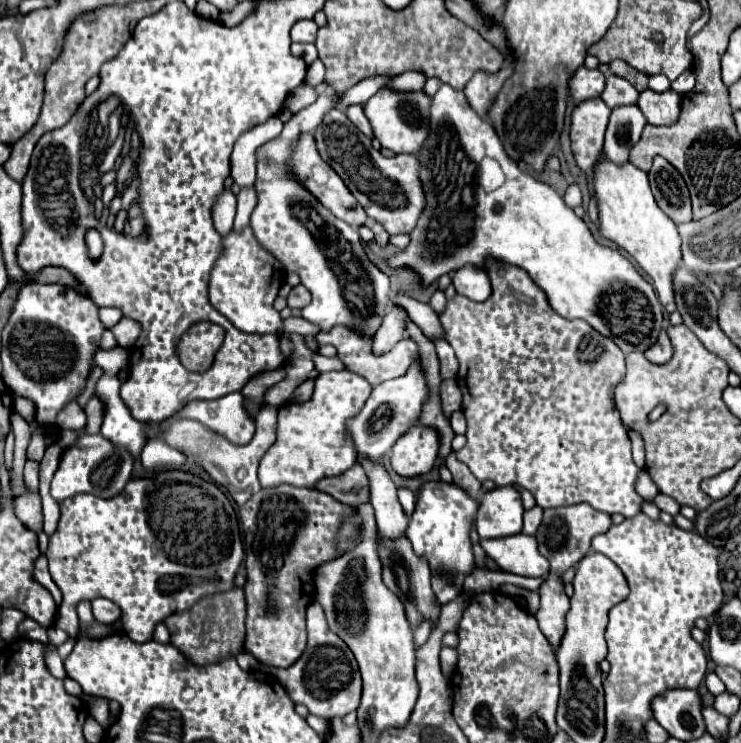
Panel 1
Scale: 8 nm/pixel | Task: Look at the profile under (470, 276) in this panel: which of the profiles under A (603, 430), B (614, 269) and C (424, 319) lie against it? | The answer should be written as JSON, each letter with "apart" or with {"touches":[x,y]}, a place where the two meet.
{"A":{"touches":[479,301]},"B":{"touches":[471,266]},"C":"apart"}

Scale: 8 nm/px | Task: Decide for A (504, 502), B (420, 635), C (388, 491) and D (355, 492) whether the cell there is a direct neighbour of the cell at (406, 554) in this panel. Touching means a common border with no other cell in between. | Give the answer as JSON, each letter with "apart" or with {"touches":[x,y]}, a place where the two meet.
{"A":"apart","B":{"touches":[423,621]},"C":{"touches":[390,539]},"D":"apart"}

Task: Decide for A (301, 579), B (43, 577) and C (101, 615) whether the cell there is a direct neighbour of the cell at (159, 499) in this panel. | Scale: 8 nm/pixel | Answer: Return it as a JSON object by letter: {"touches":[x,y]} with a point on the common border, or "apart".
{"A":{"touches":[241,536]},"B":{"touches":[53,580]},"C":{"touches":[111,601]}}

